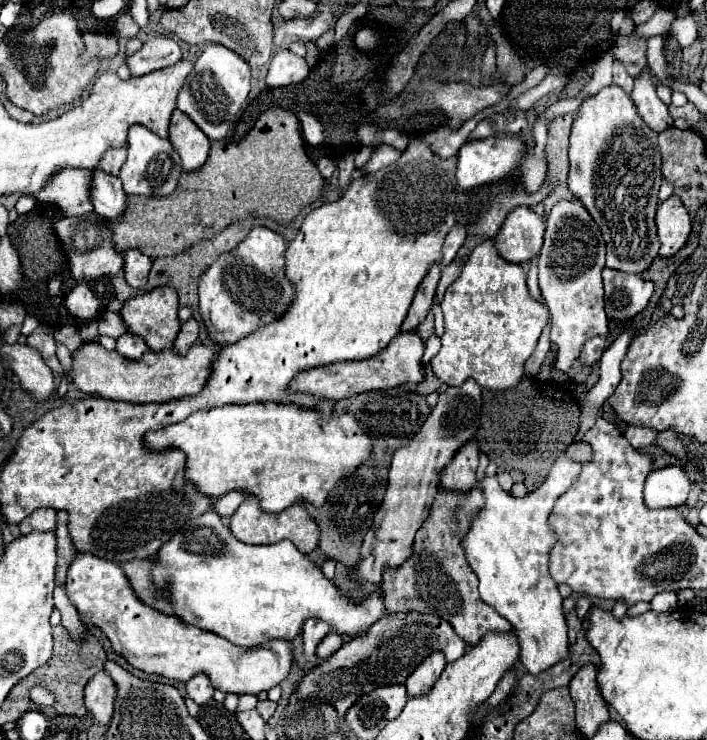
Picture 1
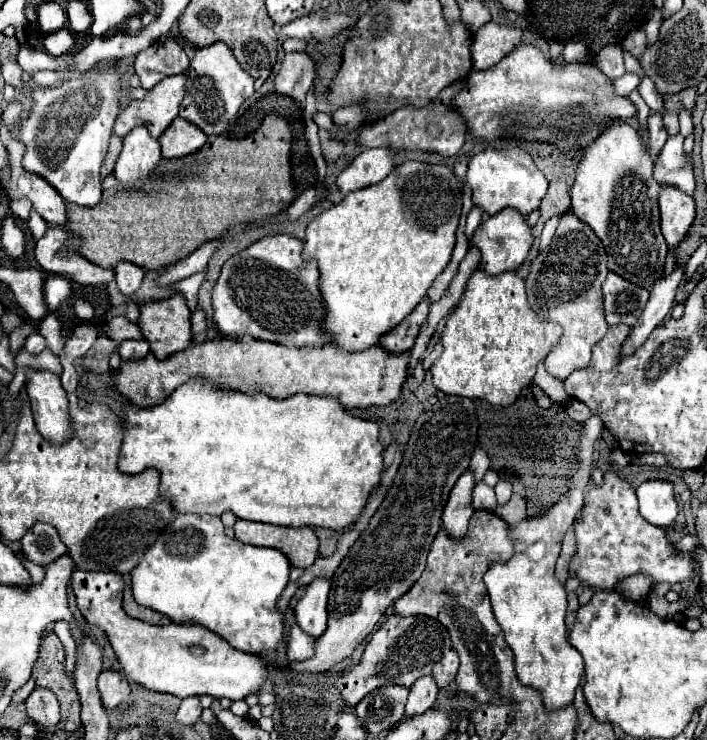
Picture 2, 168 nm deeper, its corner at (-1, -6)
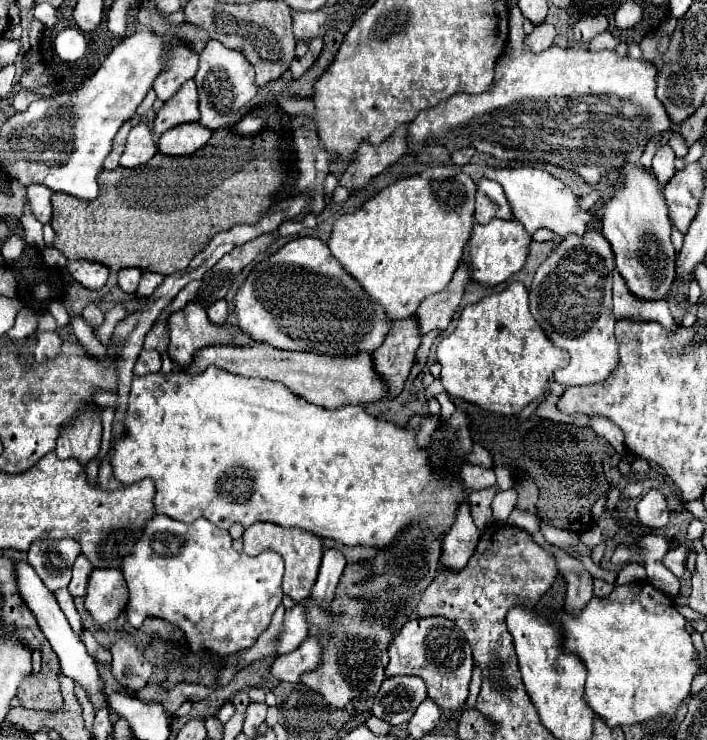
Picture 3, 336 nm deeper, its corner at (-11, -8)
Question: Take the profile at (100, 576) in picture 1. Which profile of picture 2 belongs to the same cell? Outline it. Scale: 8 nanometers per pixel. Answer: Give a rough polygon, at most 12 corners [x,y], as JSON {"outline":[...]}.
{"outline":[[75,570],[83,618],[129,680],[177,698],[257,694],[265,658],[121,606],[121,574]]}

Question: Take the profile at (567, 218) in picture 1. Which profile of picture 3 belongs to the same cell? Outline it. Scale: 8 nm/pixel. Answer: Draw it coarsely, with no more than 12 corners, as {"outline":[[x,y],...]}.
{"outline":[[567,236],[539,266],[531,314],[571,362],[561,386],[619,364],[613,250]]}

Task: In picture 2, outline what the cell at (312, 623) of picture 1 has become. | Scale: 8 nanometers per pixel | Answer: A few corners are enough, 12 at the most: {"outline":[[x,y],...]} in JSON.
{"outline":[[315,580],[295,606],[311,638],[327,630],[329,580]]}

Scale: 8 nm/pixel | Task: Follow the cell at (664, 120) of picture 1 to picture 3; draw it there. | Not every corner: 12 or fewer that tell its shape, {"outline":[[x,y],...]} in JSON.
{"outline":[[663,146],[653,156],[653,174],[665,186],[675,174],[675,154]]}

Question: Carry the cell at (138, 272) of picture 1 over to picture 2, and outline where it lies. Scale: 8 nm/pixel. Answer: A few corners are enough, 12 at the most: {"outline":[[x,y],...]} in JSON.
{"outline":[[131,262],[115,266],[115,280],[123,294],[141,288],[145,270]]}

